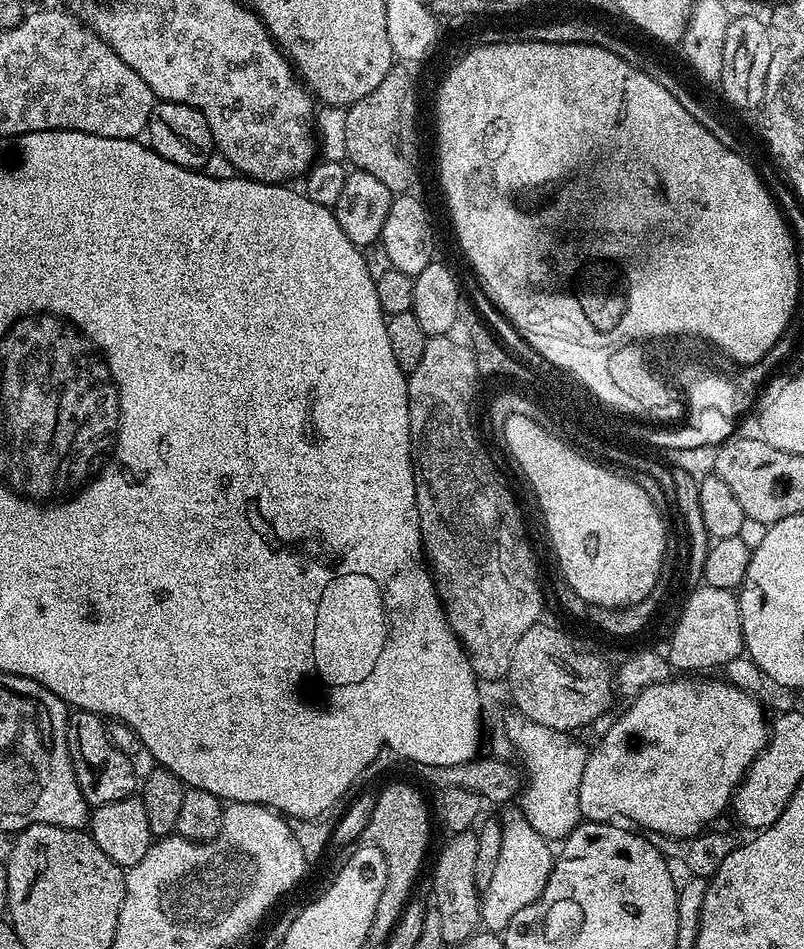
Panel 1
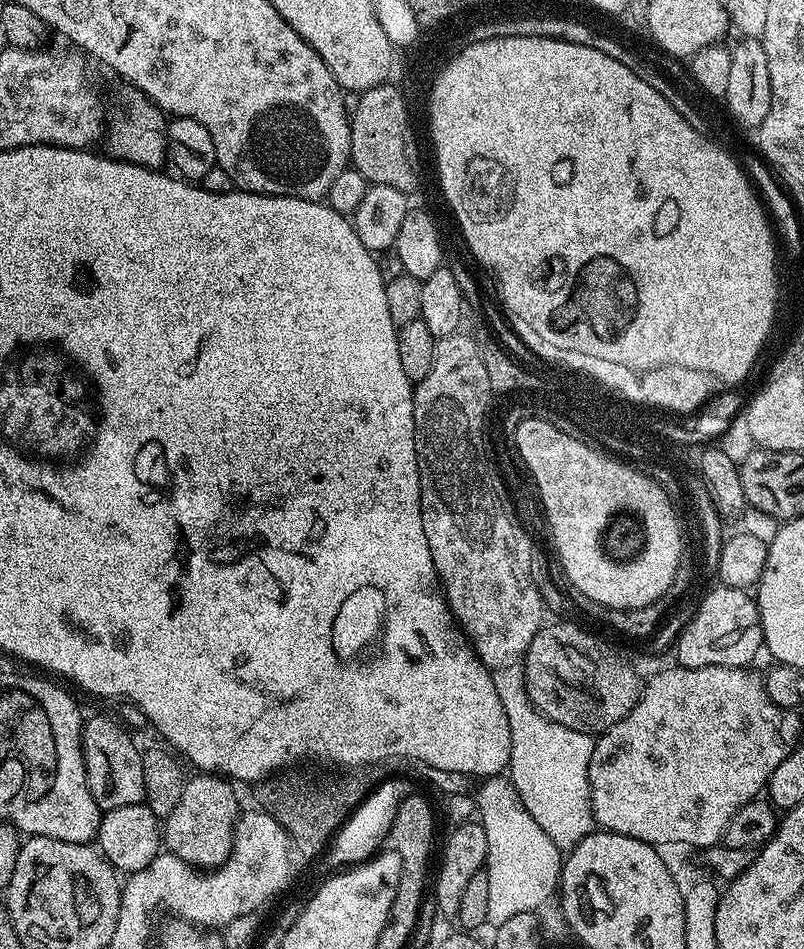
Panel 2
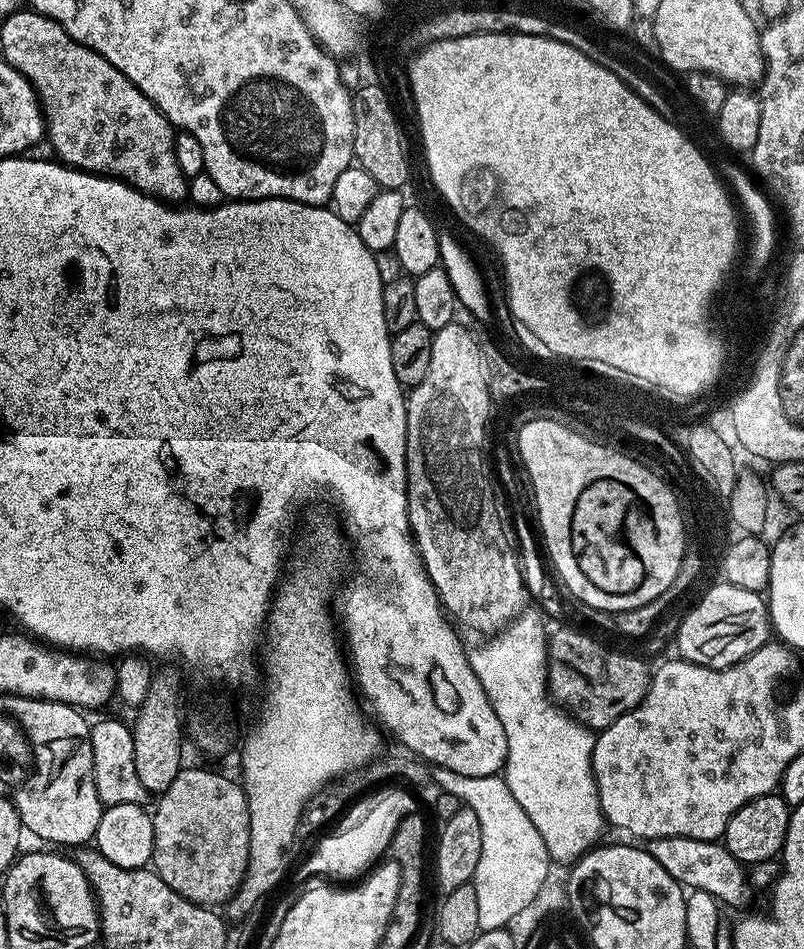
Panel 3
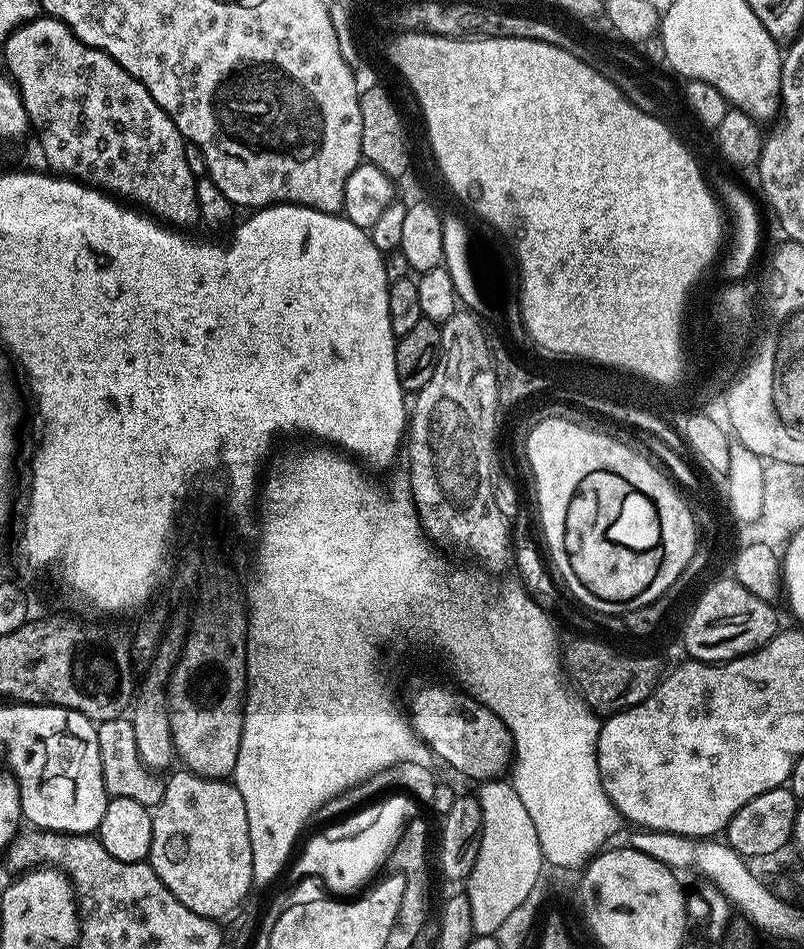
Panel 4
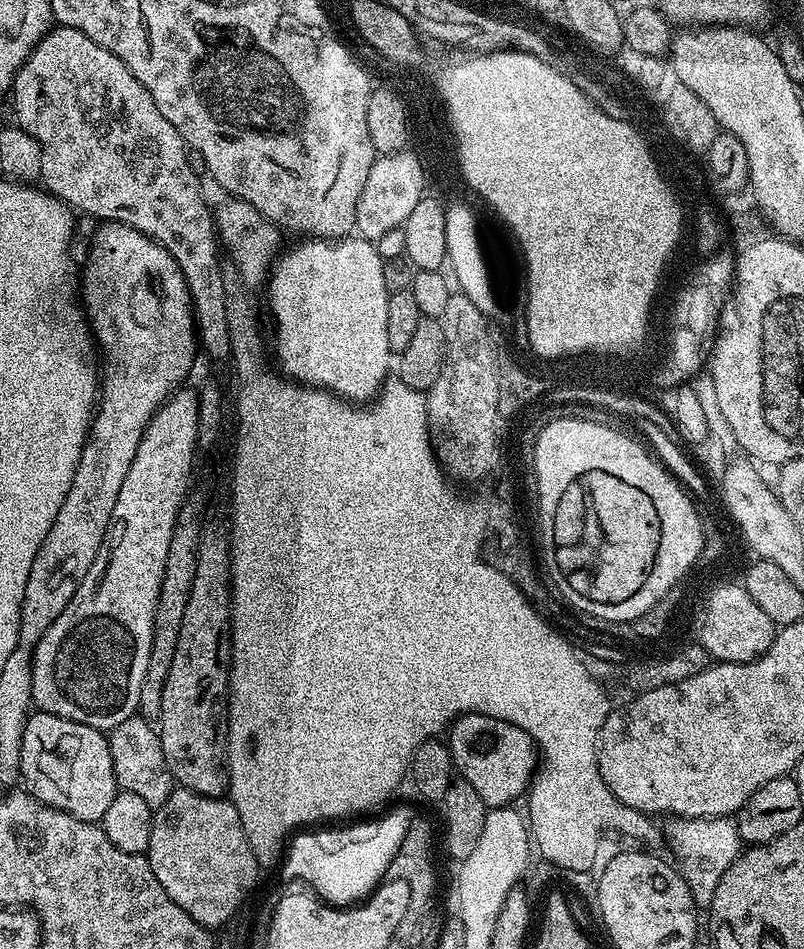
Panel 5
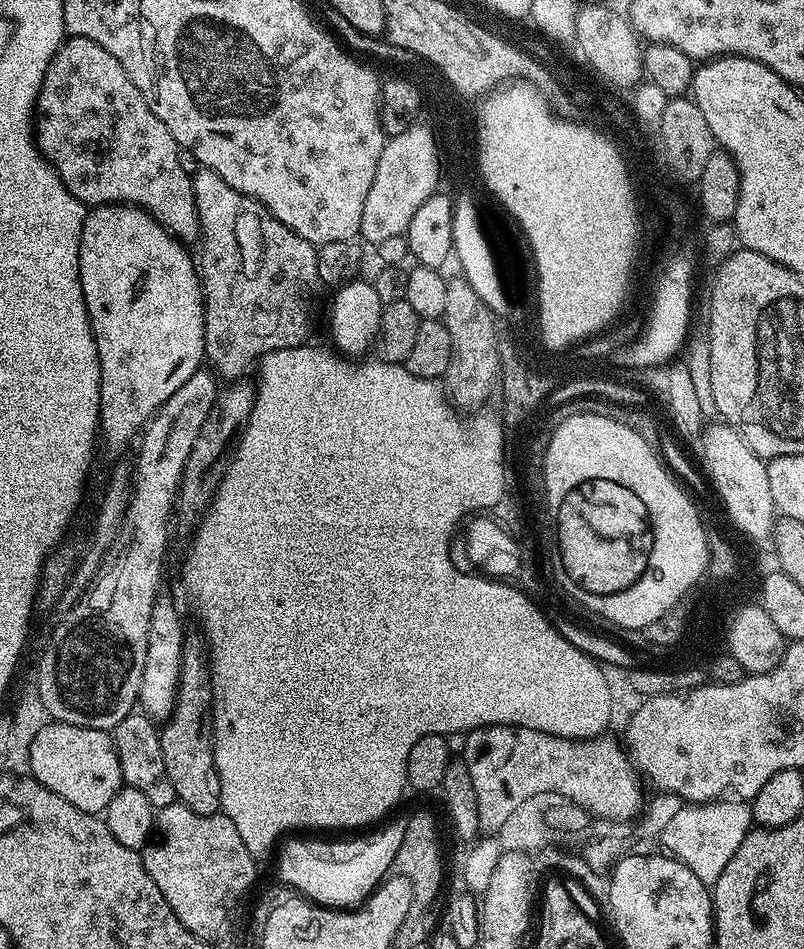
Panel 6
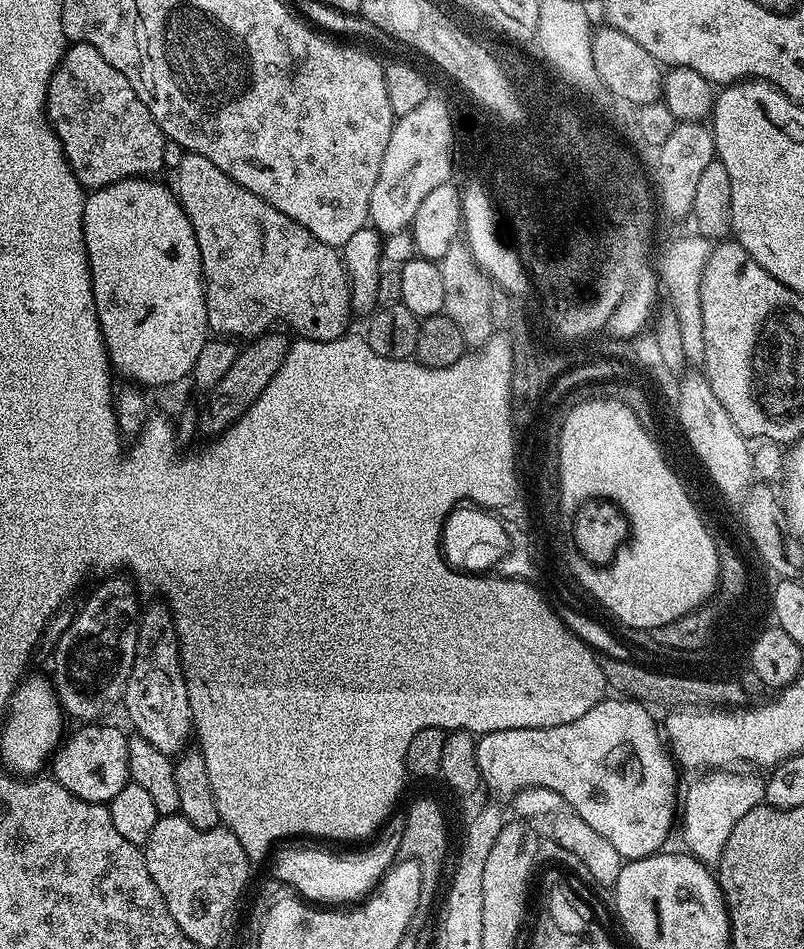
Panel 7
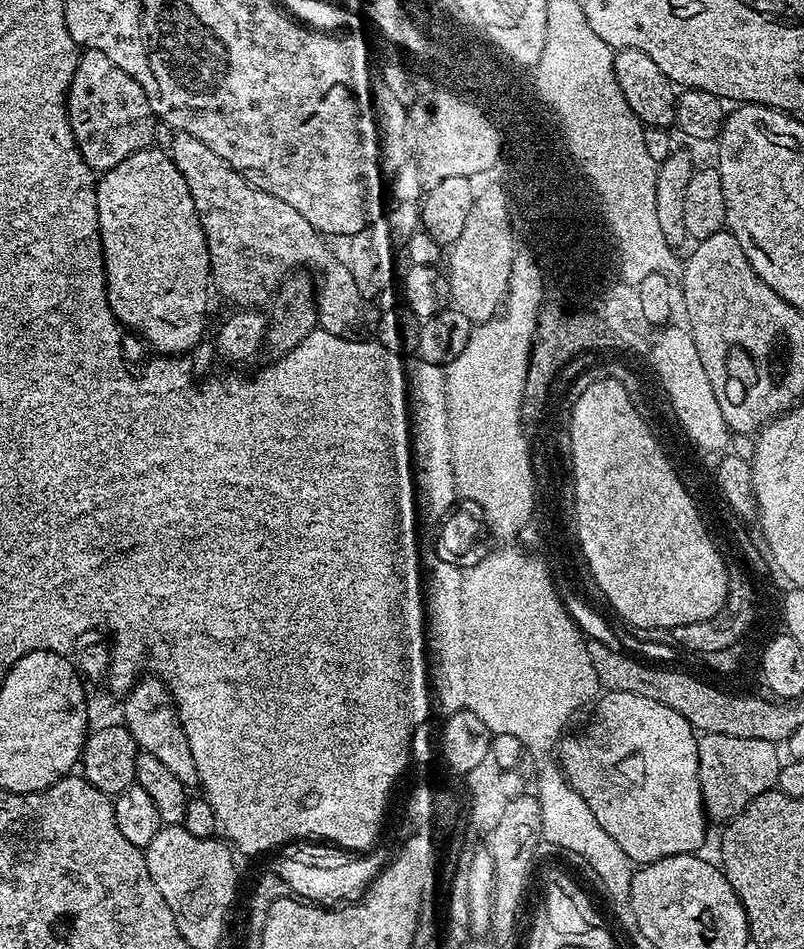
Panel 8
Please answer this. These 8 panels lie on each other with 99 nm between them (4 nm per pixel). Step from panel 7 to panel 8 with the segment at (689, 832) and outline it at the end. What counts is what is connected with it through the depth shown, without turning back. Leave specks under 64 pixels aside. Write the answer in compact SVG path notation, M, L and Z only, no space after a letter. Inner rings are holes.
M703 733L699 746L699 782L705 811L712 817L729 820L737 816L758 794L771 791L780 773L782 757L773 741L734 738L733 735Z

